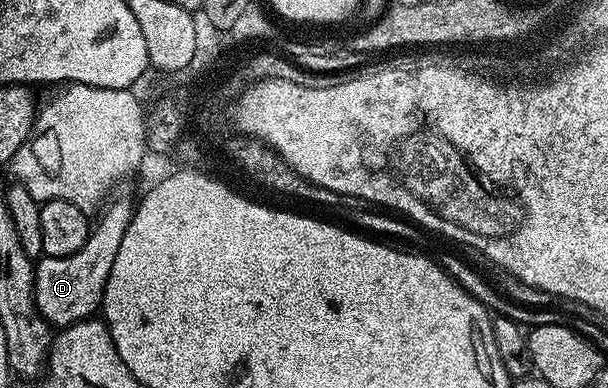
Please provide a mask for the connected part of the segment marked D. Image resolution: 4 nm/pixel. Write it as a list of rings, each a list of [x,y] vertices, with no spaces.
[[[118,196],[112,200],[101,209],[97,217],[99,220],[91,227],[90,236],[84,246],[80,246],[80,250],[67,256],[43,255],[37,261],[34,270],[34,296],[42,316],[55,329],[61,330],[69,324],[89,320],[102,307],[108,274],[112,274],[112,262],[116,262],[120,241],[124,239],[124,230],[128,230],[136,207],[135,201],[130,201],[126,196]]]

